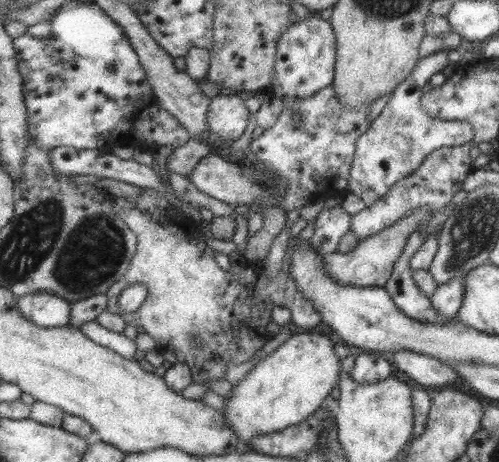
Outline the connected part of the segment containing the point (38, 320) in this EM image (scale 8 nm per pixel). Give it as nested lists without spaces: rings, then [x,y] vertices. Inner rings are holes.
[[[35,290],[16,298],[20,314],[36,326],[52,328],[66,326],[71,302],[51,292]]]

